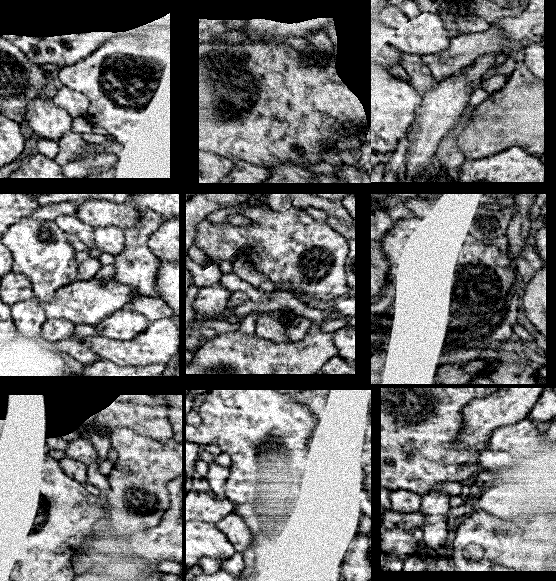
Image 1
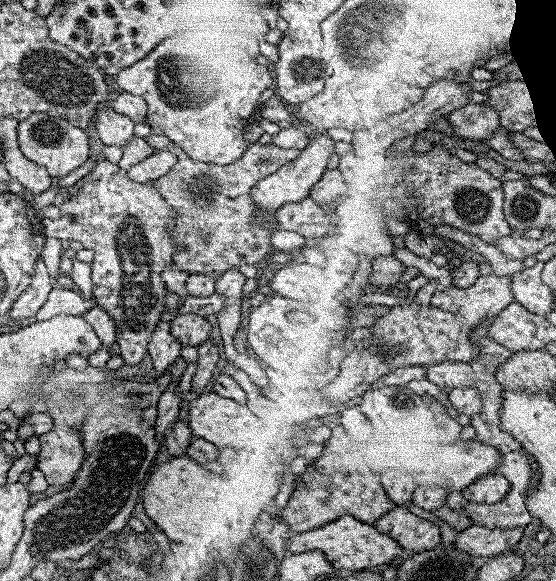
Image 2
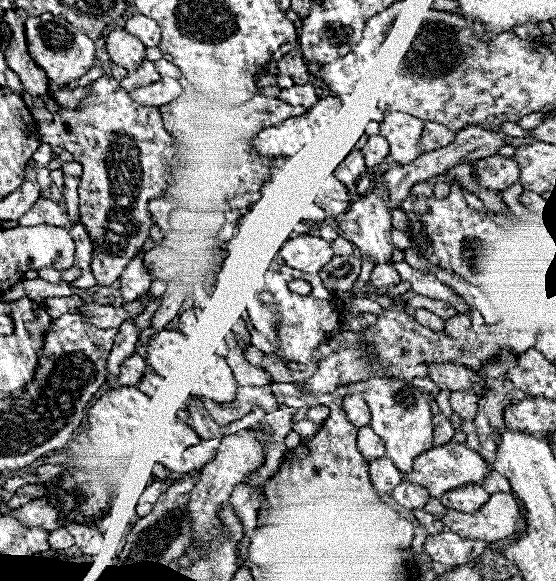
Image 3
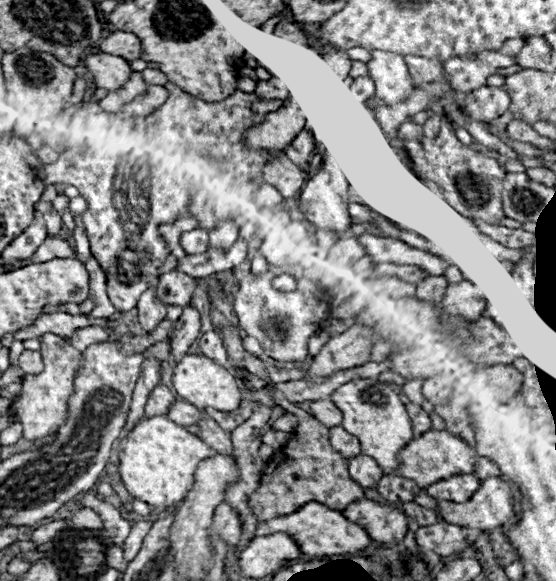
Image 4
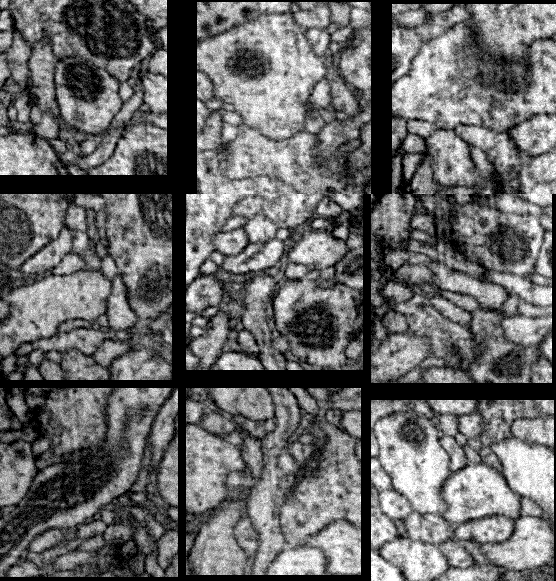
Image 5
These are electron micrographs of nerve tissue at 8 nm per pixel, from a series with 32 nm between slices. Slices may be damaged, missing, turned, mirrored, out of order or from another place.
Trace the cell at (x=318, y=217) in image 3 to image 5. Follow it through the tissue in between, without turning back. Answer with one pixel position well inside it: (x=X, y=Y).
(x=330, y=210)

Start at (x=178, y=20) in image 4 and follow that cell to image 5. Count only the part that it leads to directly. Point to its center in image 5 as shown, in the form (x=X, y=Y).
(x=266, y=68)

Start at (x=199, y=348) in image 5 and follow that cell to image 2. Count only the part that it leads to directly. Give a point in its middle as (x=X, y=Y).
(x=209, y=354)

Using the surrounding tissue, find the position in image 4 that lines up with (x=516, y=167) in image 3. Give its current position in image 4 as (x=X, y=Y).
(x=503, y=98)

